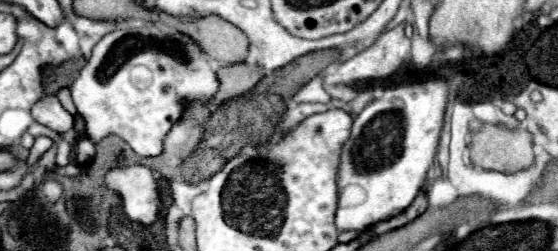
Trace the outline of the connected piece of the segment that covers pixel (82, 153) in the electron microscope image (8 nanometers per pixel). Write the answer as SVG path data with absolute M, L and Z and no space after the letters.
M80 137L80 139L76 141L76 147L78 147L76 159L78 159L80 165L82 165L82 163L88 163L88 161L94 157L94 143L92 143L88 137Z

